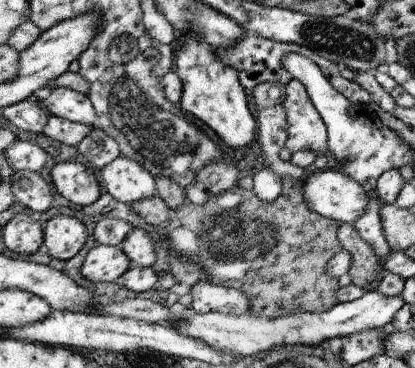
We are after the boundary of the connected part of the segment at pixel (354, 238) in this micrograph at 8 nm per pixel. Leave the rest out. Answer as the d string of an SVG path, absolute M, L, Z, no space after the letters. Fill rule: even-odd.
M343 223L343 226L338 228L338 239L343 248L351 254L353 260L348 272L352 283L365 292L375 290L385 270L380 266L374 249L362 239L358 229L351 223Z

